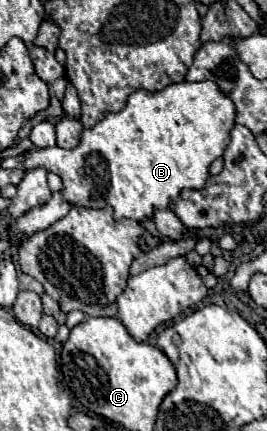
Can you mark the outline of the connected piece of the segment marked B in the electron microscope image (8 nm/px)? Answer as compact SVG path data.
M178 82L168 84L158 92L136 90L128 96L126 106L120 112L108 114L92 128L84 129L82 140L76 148L66 150L60 146L32 148L26 166L44 164L50 172L56 172L64 182L64 196L74 206L104 208L112 206L116 220L150 218L156 208L168 208L184 188L202 188L208 178L208 166L222 156L230 142L230 130L234 128L234 102L212 82Z

